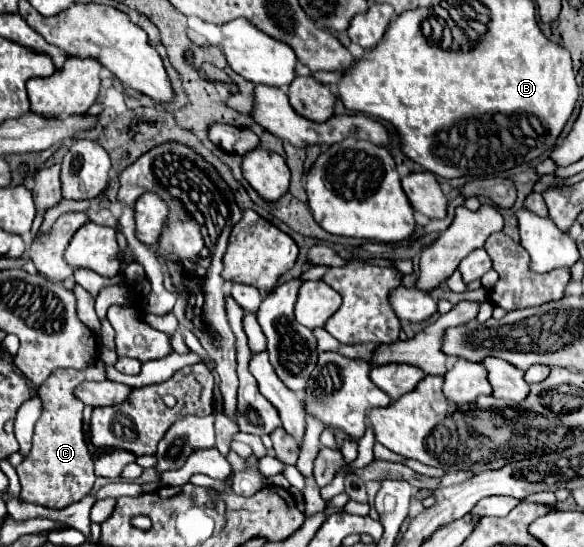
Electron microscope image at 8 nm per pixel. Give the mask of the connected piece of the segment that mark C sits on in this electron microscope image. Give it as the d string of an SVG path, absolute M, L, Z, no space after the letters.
M98 359L98 365L92 363L80 371L56 369L42 383L42 387L38 389L38 395L44 403L44 411L34 429L32 455L28 455L28 459L24 459L16 467L20 485L22 485L20 499L36 505L62 509L70 503L80 501L92 491L96 475L92 467L92 455L86 447L84 431L82 431L84 403L74 395L74 389L82 381L104 381L104 379L106 379L106 363Z

